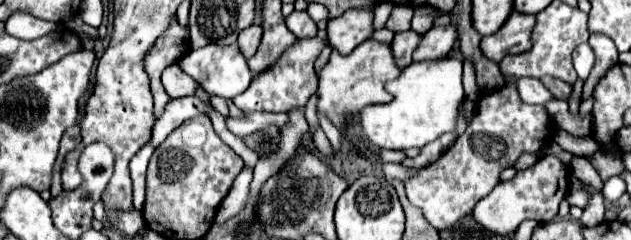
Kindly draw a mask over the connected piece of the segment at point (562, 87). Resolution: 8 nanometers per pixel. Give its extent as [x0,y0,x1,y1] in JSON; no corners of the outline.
[542,77,572,101]

